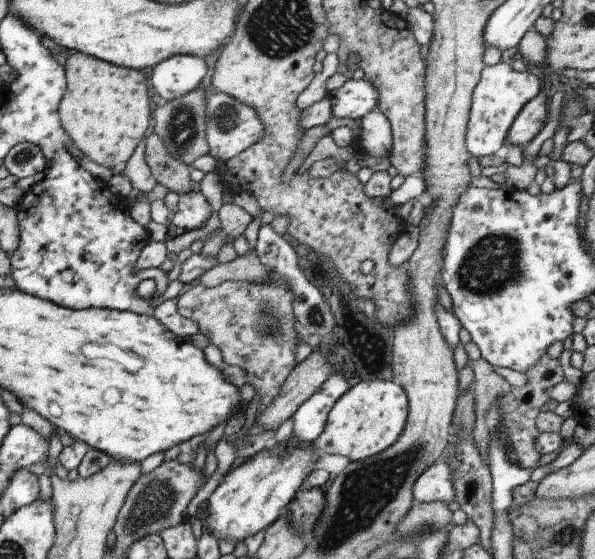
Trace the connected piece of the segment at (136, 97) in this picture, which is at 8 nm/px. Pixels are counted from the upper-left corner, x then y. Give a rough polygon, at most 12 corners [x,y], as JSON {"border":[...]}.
{"border":[[75,52],[60,116],[123,167],[153,126],[147,72]]}

